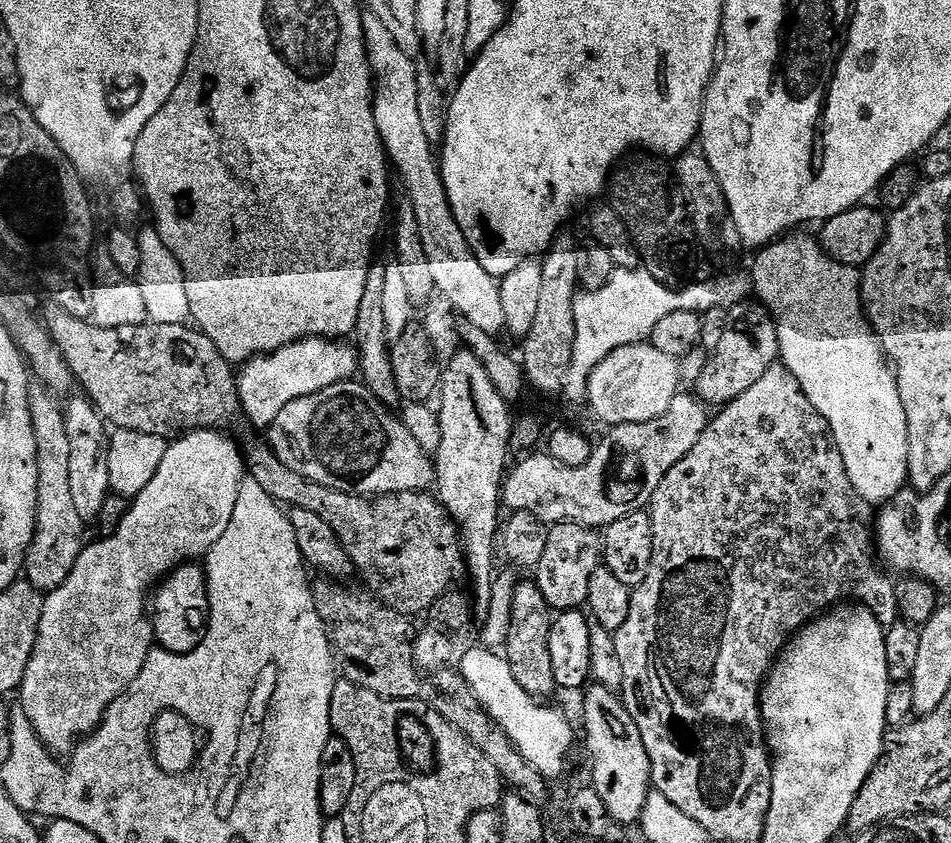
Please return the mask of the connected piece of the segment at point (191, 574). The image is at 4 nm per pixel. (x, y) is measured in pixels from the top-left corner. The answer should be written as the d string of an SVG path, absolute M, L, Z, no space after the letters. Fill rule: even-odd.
M189 562L175 568L164 577L150 600L152 634L155 643L167 652L186 654L192 652L208 633L208 577L199 563Z

